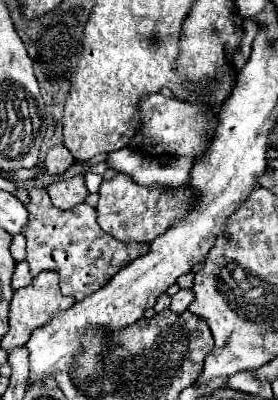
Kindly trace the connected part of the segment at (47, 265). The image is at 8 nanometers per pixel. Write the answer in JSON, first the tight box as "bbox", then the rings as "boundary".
{"bbox":[21,187,147,301],"boundary":[[[31,187],[29,203],[25,205],[29,211],[29,221],[21,235],[27,239],[27,257],[31,275],[39,275],[41,271],[57,271],[59,287],[63,295],[73,295],[77,301],[101,289],[117,269],[125,267],[131,259],[137,259],[147,251],[145,243],[125,243],[109,237],[109,233],[101,231],[97,225],[95,209],[81,203],[69,211],[57,209],[47,191],[41,187]]]}

